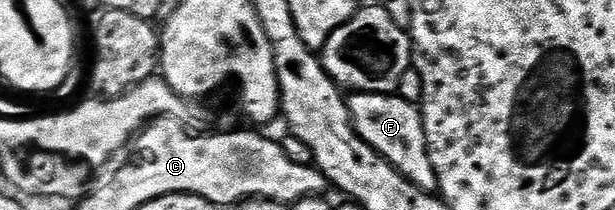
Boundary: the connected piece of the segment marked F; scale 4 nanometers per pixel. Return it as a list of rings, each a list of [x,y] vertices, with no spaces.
[[[359,92],[348,97],[347,103],[349,105],[349,116],[353,119],[353,131],[359,134],[359,138],[363,140],[367,144],[367,146],[376,150],[380,156],[383,157],[384,160],[391,165],[391,167],[396,170],[399,174],[403,174],[408,178],[412,184],[415,186],[422,188],[425,192],[437,192],[437,179],[435,178],[435,170],[431,166],[431,158],[427,154],[427,138],[425,137],[425,131],[423,130],[423,122],[421,121],[421,110],[420,107],[416,104],[412,104],[411,102],[407,102],[403,99],[402,96],[398,96],[396,94],[382,94],[379,92]]]

